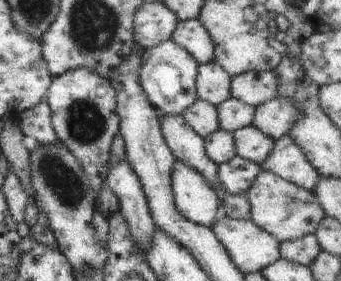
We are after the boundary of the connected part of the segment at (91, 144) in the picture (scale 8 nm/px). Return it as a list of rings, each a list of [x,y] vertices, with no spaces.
[[[79,67],[53,78],[45,101],[50,106],[53,130],[87,173],[96,204],[110,169],[112,142],[120,130],[115,89],[96,71]]]

